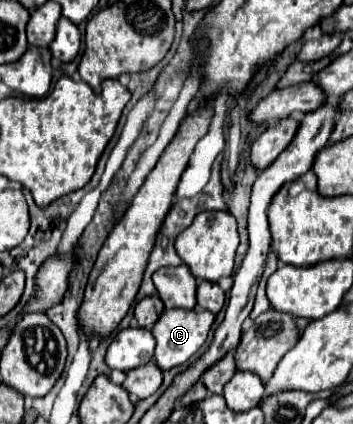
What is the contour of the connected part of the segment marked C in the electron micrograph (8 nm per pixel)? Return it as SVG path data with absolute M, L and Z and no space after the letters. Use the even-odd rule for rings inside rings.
M170 309L164 311L162 317L152 327L152 333L156 337L156 355L154 361L162 371L168 371L172 367L184 365L206 341L208 331L214 323L214 315L210 311L188 311L188 309Z

